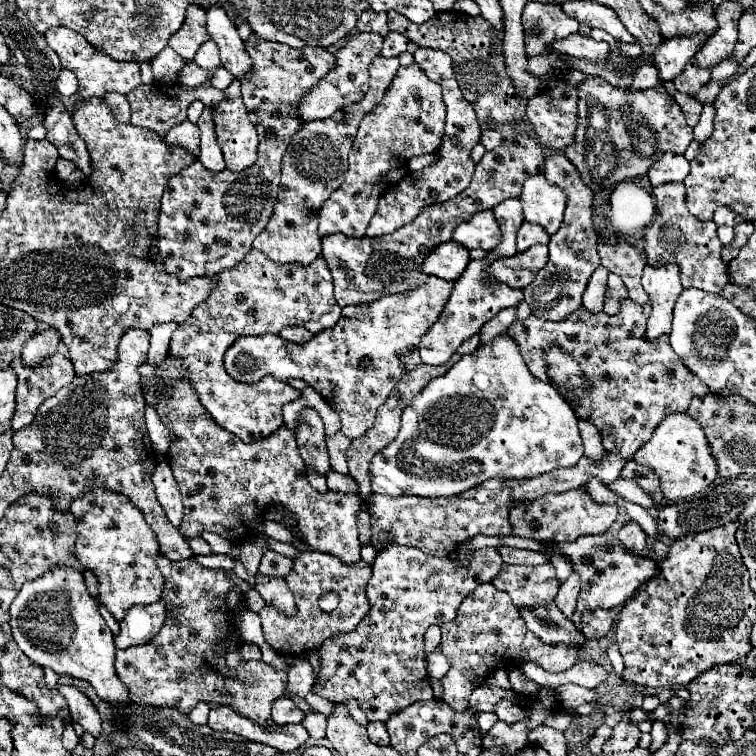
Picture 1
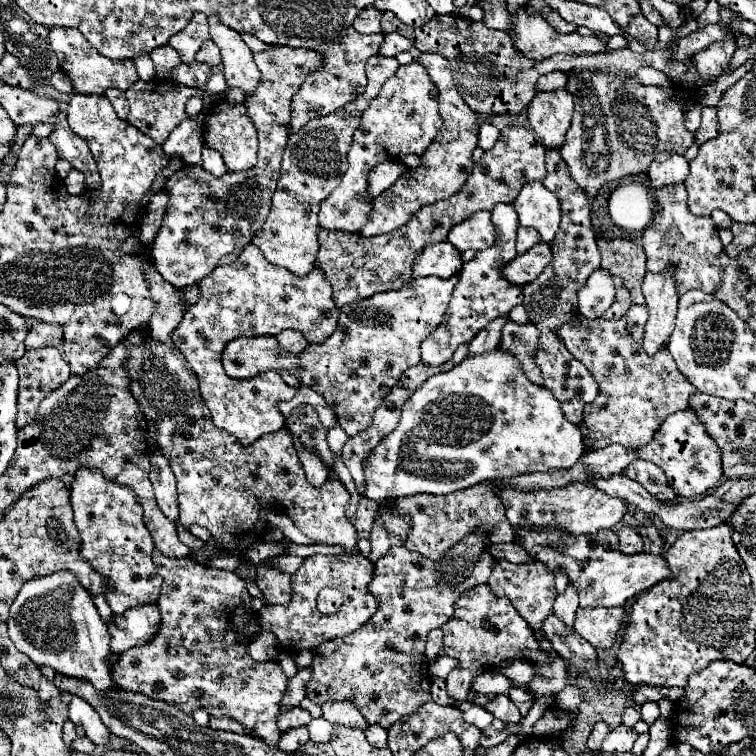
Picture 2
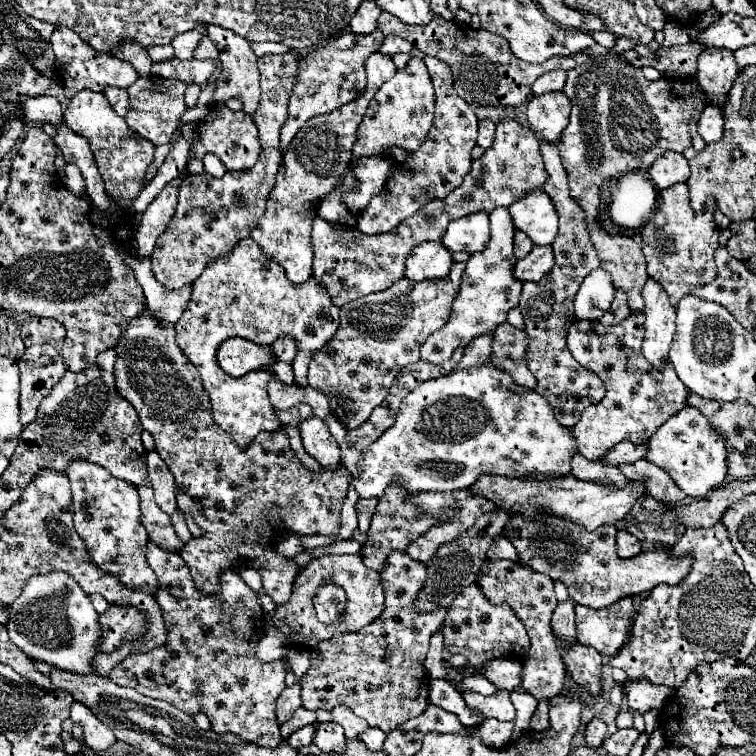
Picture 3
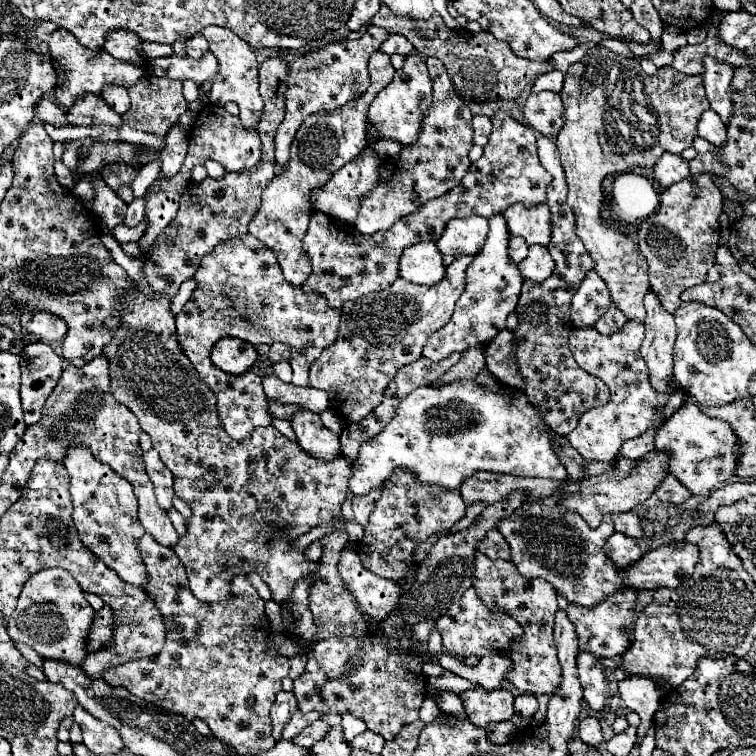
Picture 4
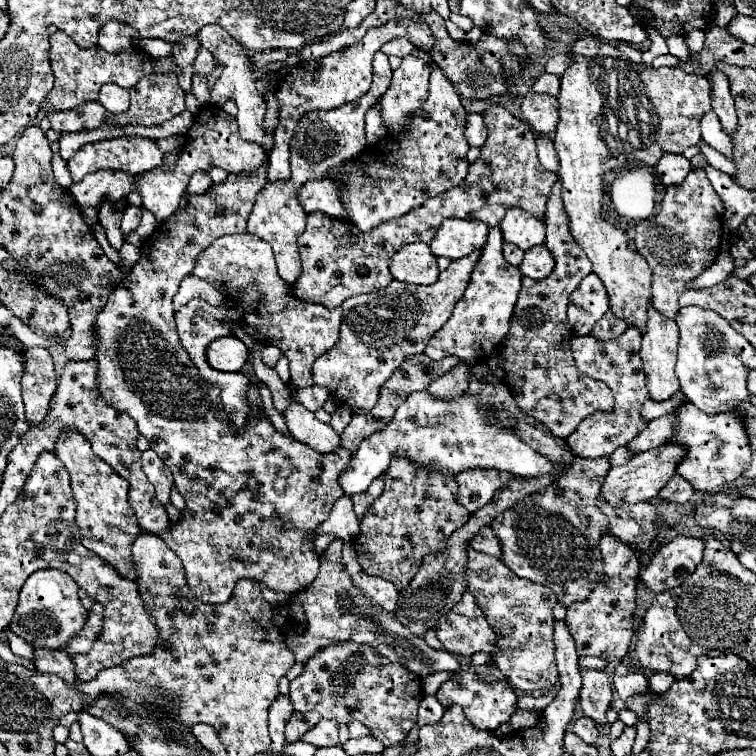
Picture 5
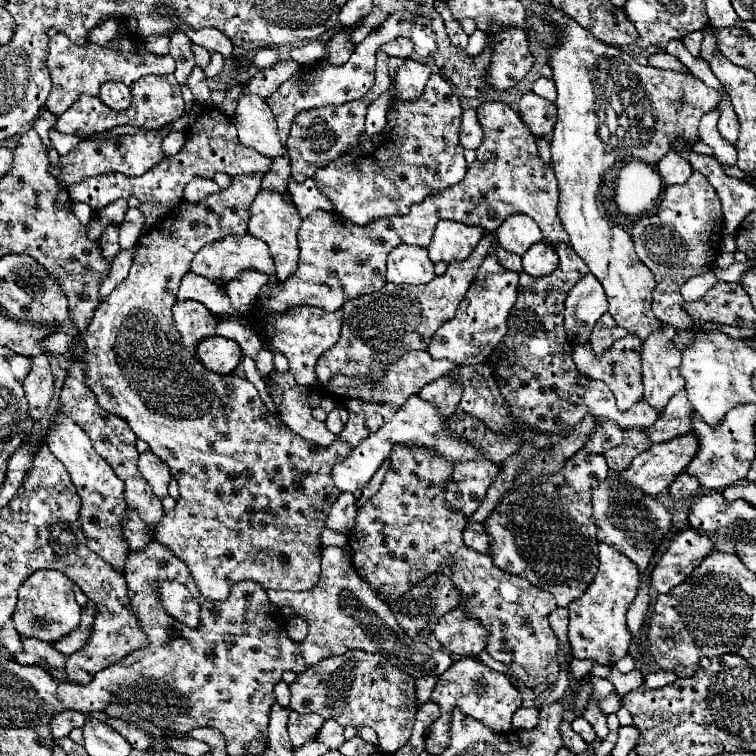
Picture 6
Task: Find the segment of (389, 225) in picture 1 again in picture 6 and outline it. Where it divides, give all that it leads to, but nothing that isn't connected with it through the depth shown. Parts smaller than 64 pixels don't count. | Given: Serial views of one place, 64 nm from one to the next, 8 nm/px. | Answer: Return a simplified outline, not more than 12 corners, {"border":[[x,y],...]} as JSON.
{"border":[[440,74],[312,178],[354,224],[466,176]]}

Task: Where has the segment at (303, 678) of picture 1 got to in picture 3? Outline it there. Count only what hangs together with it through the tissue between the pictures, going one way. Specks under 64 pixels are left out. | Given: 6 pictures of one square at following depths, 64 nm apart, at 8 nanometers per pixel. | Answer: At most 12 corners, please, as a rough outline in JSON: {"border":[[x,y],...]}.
{"border":[[300,684],[284,688],[276,700],[276,720],[284,724],[302,706]]}

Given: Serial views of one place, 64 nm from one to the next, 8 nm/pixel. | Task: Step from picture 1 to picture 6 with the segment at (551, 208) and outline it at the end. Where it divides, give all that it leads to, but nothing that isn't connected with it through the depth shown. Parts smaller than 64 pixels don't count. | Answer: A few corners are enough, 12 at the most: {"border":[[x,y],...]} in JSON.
{"border":[[512,214],[494,234],[500,248],[522,256],[542,240],[526,214]]}

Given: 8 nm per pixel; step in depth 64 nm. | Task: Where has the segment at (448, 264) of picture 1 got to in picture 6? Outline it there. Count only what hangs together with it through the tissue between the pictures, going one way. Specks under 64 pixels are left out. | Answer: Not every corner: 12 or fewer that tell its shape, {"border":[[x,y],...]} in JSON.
{"border":[[400,244],[386,260],[386,282],[428,284],[426,248]]}

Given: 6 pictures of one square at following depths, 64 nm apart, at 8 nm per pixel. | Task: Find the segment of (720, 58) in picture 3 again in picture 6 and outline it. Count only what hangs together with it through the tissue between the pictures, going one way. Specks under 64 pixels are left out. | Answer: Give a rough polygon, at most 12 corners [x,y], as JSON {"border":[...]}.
{"border":[[722,90],[718,130],[724,140],[736,144],[738,118],[728,92]]}

